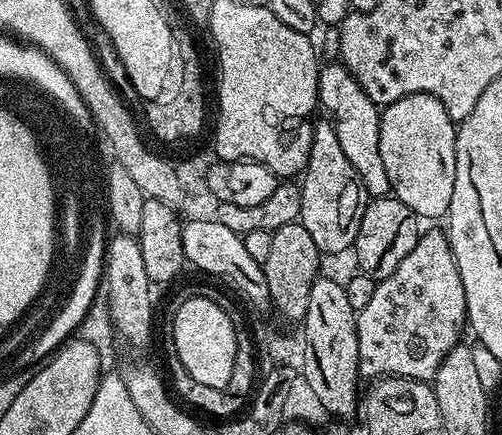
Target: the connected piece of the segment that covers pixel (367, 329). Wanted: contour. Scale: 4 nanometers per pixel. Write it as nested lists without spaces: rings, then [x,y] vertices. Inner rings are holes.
[[[430,230],[419,233],[416,240],[416,248],[412,248],[412,252],[408,252],[408,256],[404,256],[404,260],[400,260],[400,268],[396,268],[396,272],[392,272],[392,276],[381,279],[377,283],[372,300],[365,305],[364,309],[356,314],[358,320],[358,373],[363,379],[373,380],[376,378],[392,377],[392,378],[421,378],[423,380],[433,379],[434,373],[438,371],[438,366],[448,356],[448,352],[456,345],[459,345],[462,329],[467,329],[466,320],[466,301],[464,300],[464,284],[460,284],[460,272],[456,268],[456,260],[454,253],[450,247],[450,239],[447,231]]]

